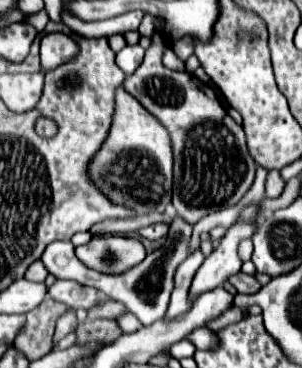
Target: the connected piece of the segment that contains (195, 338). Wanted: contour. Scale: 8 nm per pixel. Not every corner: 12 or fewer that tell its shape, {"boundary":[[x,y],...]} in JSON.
{"boundary":[[195,328],[185,338],[197,350],[209,350],[217,340],[209,328]]}

